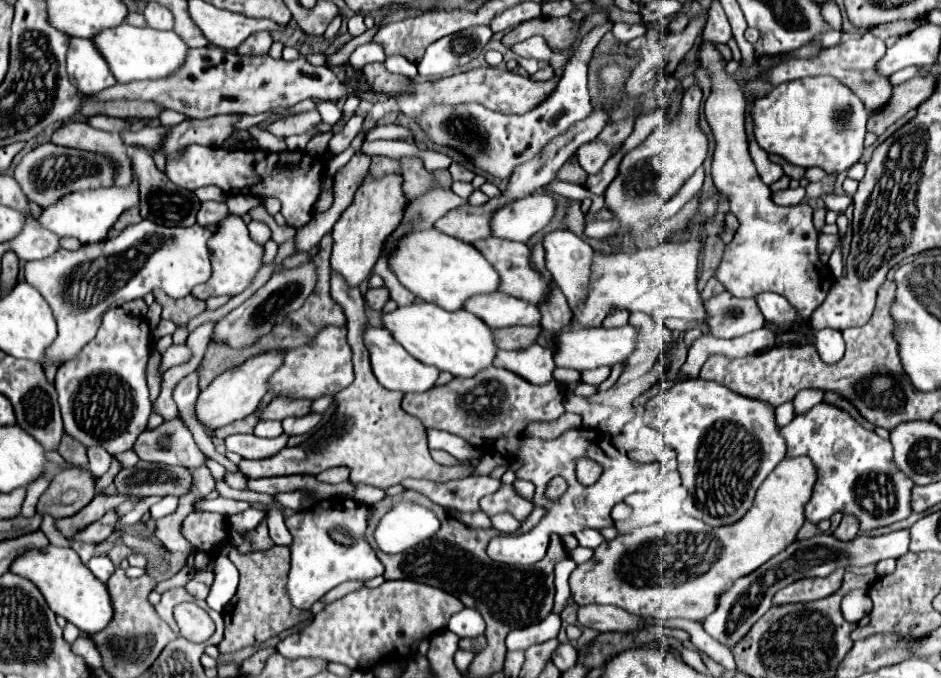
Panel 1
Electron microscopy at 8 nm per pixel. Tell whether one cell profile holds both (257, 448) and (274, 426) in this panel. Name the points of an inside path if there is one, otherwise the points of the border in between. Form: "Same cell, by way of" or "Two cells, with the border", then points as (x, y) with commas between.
Two cells, with the border (253, 434), (261, 438), (276, 438), (282, 435), (283, 432)

